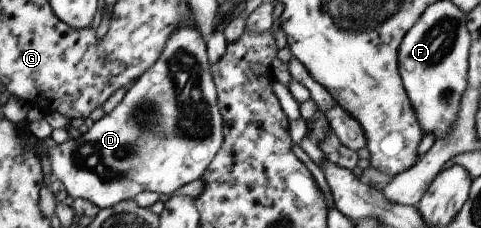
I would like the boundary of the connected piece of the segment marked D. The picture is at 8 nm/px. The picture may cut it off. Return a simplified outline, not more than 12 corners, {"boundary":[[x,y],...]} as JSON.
{"boundary":[[205,41],[154,64],[51,179],[99,209],[200,179],[223,141]]}

